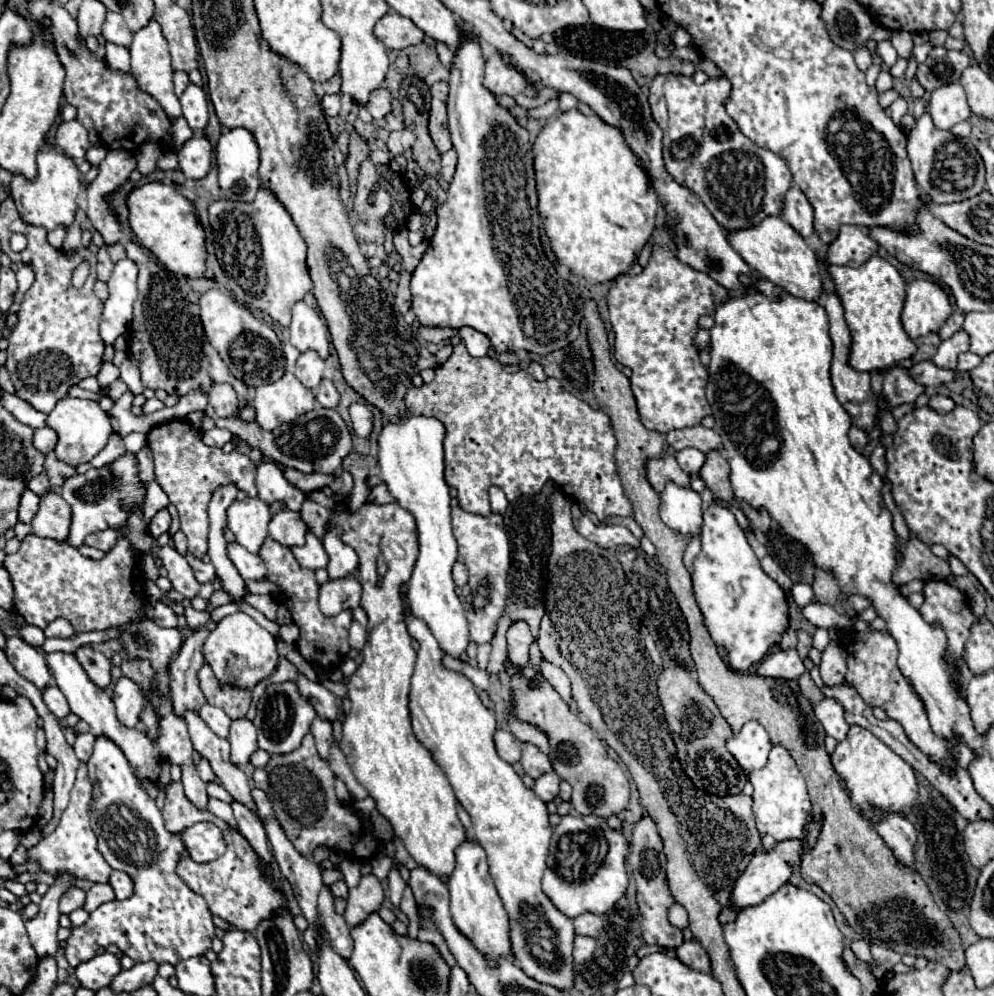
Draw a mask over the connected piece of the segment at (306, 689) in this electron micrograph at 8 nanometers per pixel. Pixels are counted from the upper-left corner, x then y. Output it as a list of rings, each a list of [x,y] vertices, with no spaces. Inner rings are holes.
[[[297,673],[297,677],[293,681],[297,683],[299,693],[309,699],[309,703],[315,707],[317,713],[321,713],[321,717],[329,717],[329,721],[333,721],[337,717],[335,695],[329,693],[321,683],[307,679],[303,673]]]

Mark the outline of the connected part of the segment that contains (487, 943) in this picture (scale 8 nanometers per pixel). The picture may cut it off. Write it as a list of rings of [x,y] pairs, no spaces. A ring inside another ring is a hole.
[[[465,839],[457,851],[455,851],[455,869],[453,873],[449,875],[449,881],[447,881],[447,887],[449,887],[449,895],[451,895],[451,917],[457,925],[457,929],[461,933],[465,933],[475,945],[477,949],[481,949],[487,957],[493,957],[497,961],[497,957],[501,955],[509,955],[511,957],[511,943],[509,943],[509,921],[507,921],[507,911],[501,903],[501,897],[497,895],[497,889],[495,889],[495,883],[489,875],[489,865],[487,865],[487,855],[485,851],[481,849],[481,845],[477,845],[477,841],[473,839]]]

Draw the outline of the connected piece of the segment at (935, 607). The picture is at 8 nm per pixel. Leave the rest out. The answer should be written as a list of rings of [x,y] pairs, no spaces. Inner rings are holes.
[[[931,581],[923,591],[925,603],[919,609],[921,615],[927,623],[935,623],[945,631],[949,639],[947,655],[949,659],[959,661],[963,657],[969,629],[977,621],[977,617],[969,609],[967,597],[943,581]]]

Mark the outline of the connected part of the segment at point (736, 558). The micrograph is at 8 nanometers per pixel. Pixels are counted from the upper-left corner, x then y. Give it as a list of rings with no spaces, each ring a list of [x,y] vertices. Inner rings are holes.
[[[715,503],[703,513],[701,543],[701,553],[693,561],[695,597],[713,641],[727,649],[731,669],[743,673],[759,663],[773,645],[779,645],[781,633],[789,625],[787,597],[785,591],[763,573],[743,529],[727,507]]]

